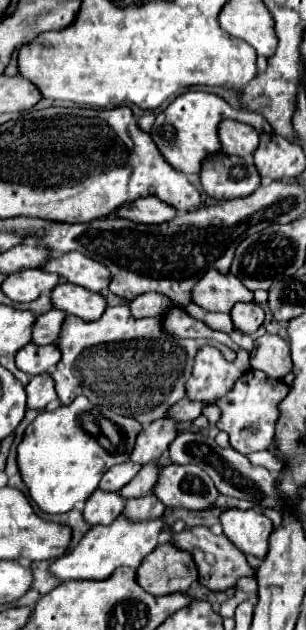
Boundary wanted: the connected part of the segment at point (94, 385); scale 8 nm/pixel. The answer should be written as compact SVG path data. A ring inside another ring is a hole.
M128 304L106 308L94 322L66 316L58 342L62 360L52 374L60 402L70 404L78 394L88 396L92 390L92 396L106 400L116 414L136 418L142 426L168 418L168 408L186 396L186 382L198 350L210 342L176 338L164 332L160 320L162 316L132 318ZM88 348L96 348L96 352L88 352Z

